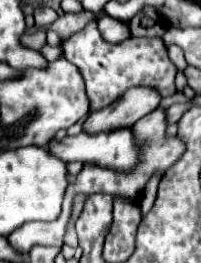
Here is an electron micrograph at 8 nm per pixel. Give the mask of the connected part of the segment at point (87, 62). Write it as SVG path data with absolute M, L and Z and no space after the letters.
M91 20L83 30L75 32L63 42L65 58L75 64L85 78L91 110L101 110L117 100L131 86L155 86L161 96L175 92L175 64L167 58L167 48L161 38L127 38L119 44L103 40L97 20Z

